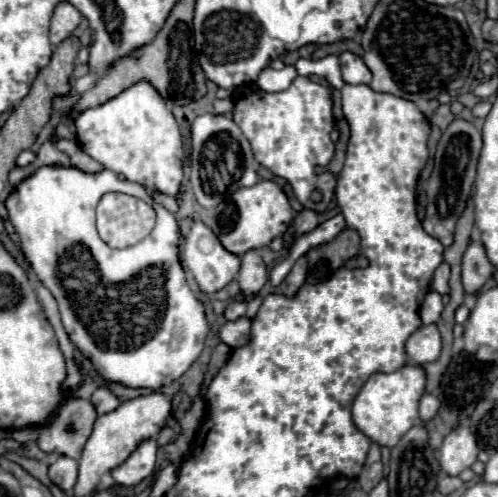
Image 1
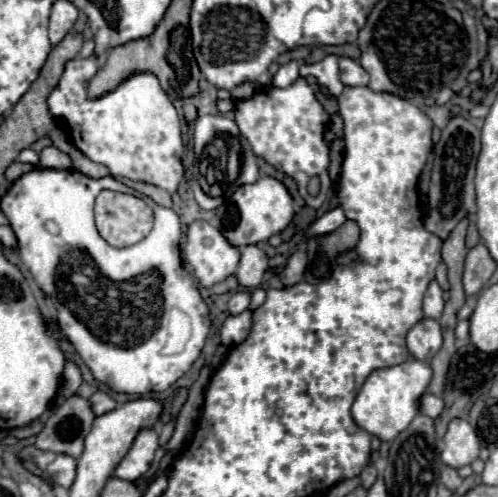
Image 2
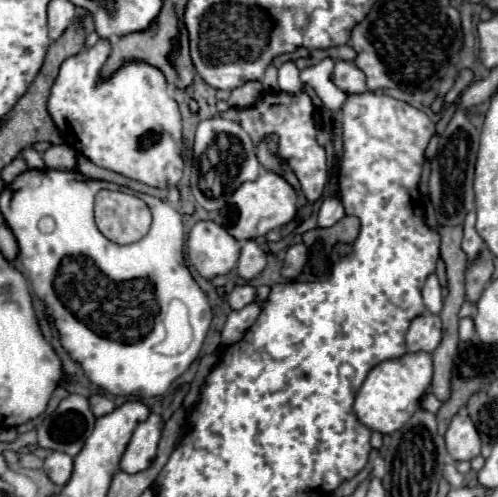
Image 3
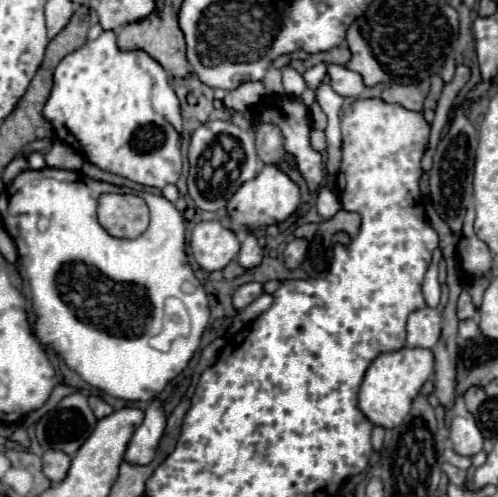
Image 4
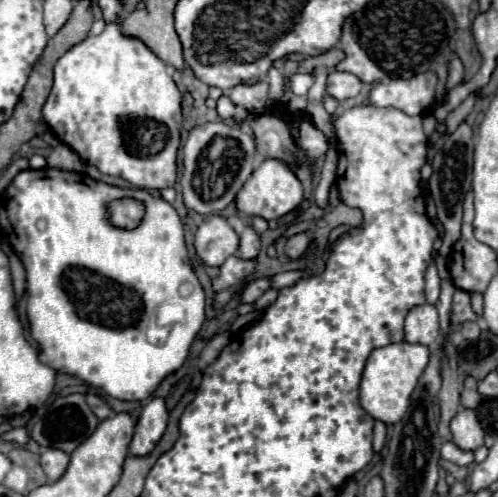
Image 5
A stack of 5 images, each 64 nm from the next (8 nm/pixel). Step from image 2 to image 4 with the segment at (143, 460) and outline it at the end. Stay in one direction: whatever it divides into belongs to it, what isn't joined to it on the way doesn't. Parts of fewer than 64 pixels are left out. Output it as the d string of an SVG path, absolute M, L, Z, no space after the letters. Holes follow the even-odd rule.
M152 402L144 414L146 414L146 418L136 428L132 440L126 448L126 454L124 454L124 460L134 466L146 466L152 462L152 458L156 454L156 446L162 438L164 426L166 426L166 416L160 408L160 402Z

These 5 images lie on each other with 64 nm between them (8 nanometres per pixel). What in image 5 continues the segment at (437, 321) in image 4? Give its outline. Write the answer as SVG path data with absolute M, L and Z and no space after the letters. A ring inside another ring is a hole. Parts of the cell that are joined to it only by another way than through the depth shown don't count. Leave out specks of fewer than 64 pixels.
M430 304L412 308L406 316L404 332L406 332L406 342L432 346L440 338L440 320L436 308Z

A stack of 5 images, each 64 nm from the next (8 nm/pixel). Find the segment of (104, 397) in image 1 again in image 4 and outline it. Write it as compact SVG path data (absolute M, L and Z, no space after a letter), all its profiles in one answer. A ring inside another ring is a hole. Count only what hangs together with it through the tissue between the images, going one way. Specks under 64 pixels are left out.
M90 396L88 402L90 402L90 408L92 408L92 412L94 412L96 418L104 418L104 416L108 416L108 414L114 412L114 408L106 400L102 400L100 396Z

